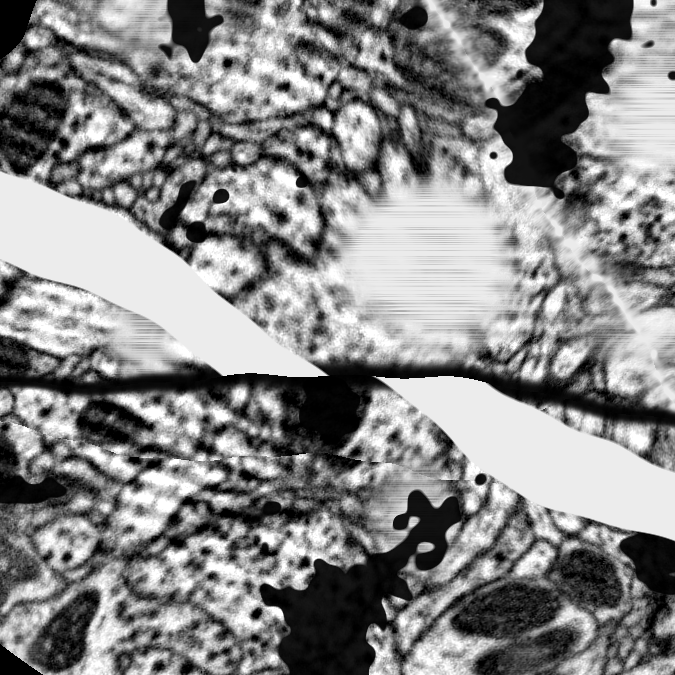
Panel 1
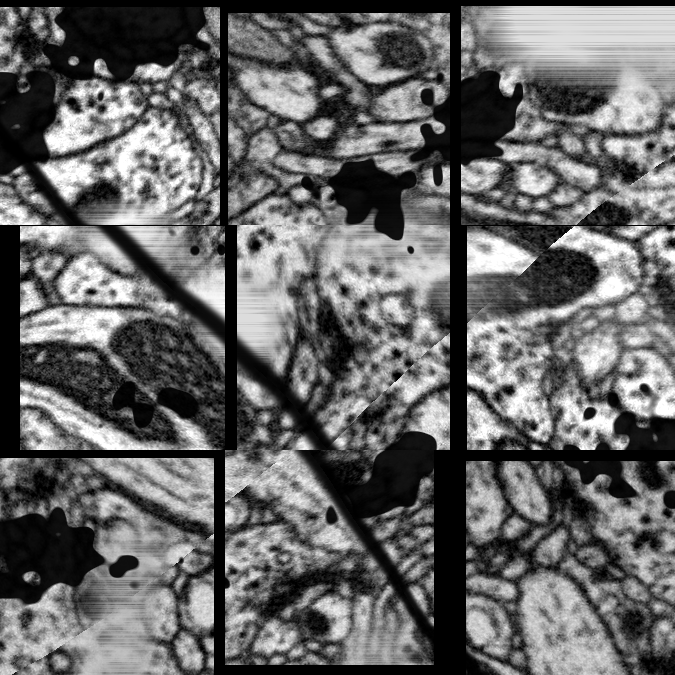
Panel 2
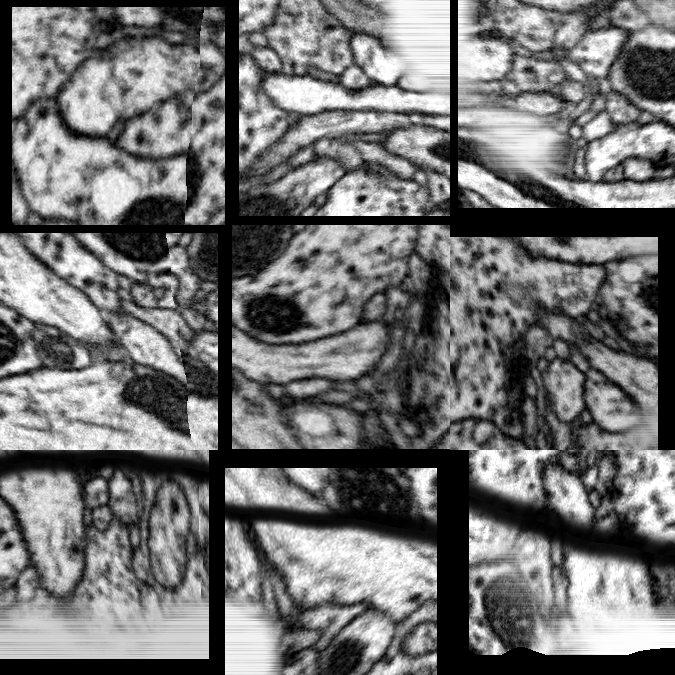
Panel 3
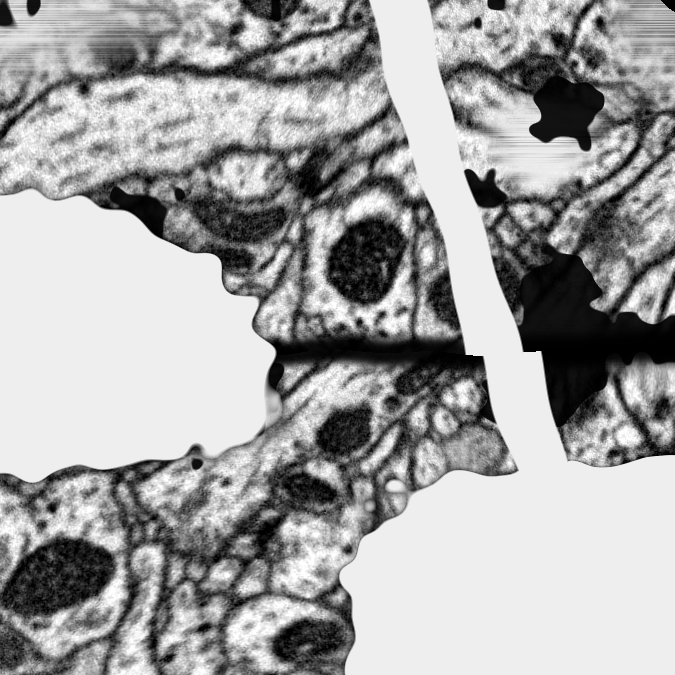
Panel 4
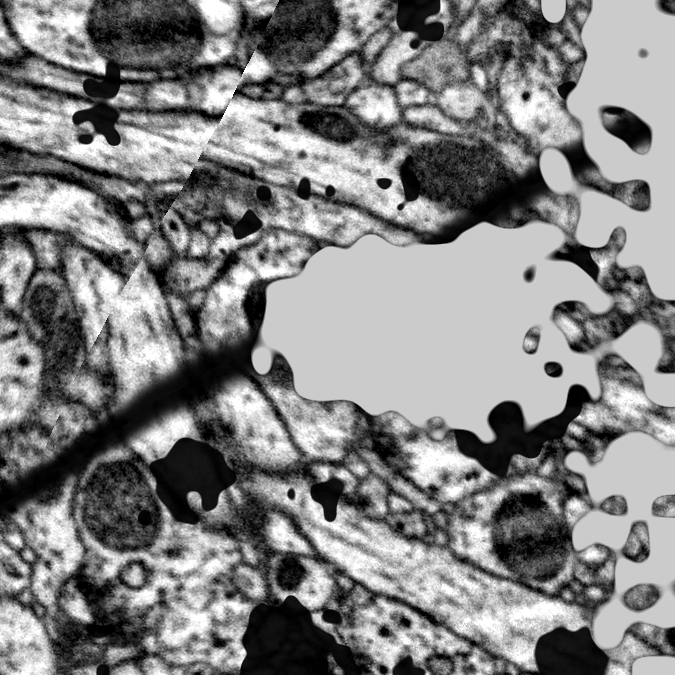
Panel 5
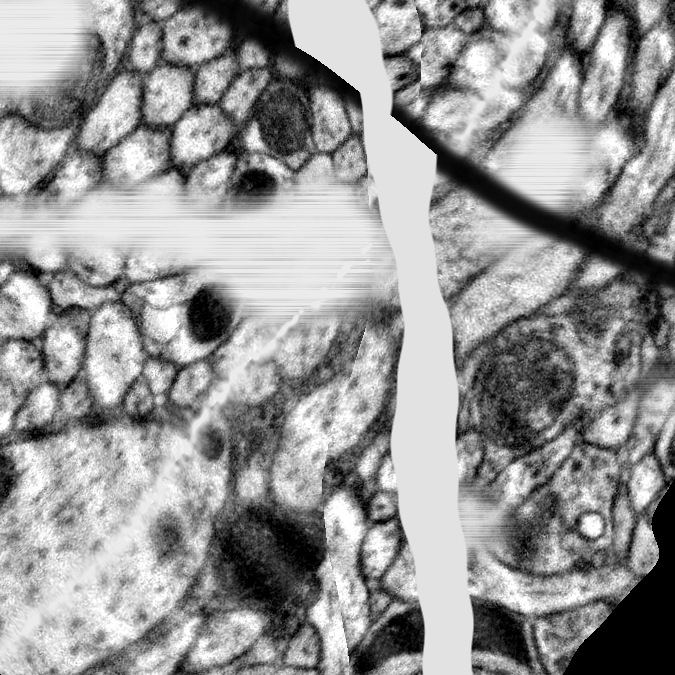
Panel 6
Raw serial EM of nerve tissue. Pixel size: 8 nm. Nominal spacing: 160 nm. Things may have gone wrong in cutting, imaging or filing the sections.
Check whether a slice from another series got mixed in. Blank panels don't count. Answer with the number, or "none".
6

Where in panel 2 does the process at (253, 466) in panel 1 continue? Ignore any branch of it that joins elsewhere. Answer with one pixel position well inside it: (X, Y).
(599, 351)

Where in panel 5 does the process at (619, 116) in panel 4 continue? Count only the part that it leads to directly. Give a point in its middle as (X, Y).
(15, 266)

